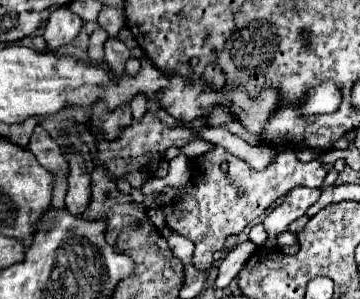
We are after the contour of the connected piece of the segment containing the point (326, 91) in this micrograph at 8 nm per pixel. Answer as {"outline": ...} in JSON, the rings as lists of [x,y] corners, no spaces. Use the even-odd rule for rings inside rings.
{"outline":[[[334,82],[320,84],[318,88],[310,90],[310,96],[306,98],[306,104],[302,108],[302,114],[306,118],[312,118],[316,114],[334,112],[340,106],[340,88]]]}

